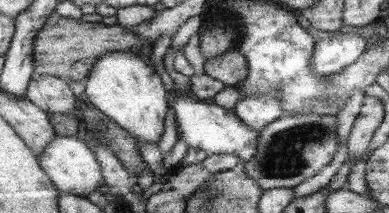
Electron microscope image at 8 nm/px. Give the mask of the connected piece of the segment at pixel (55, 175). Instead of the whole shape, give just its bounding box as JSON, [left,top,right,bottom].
[40,135,105,196]

